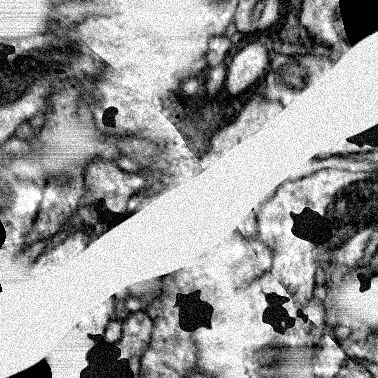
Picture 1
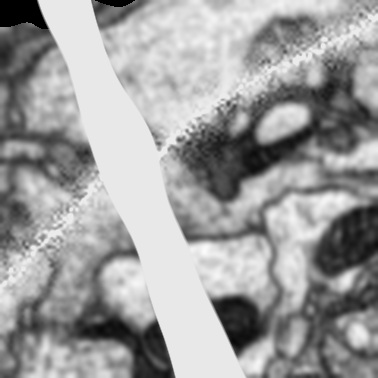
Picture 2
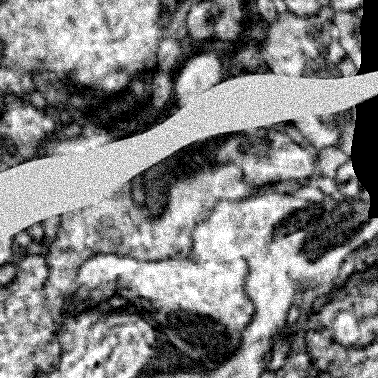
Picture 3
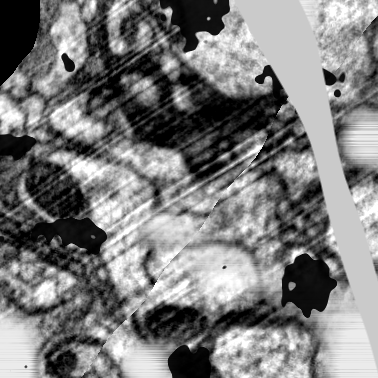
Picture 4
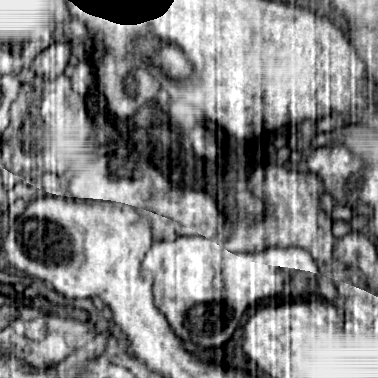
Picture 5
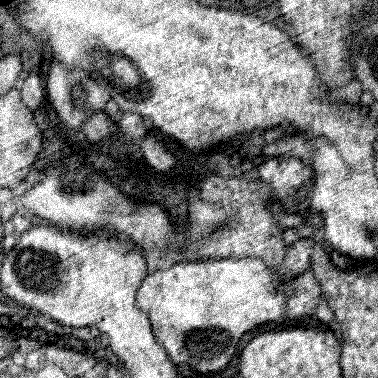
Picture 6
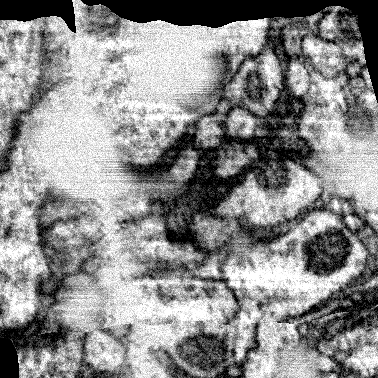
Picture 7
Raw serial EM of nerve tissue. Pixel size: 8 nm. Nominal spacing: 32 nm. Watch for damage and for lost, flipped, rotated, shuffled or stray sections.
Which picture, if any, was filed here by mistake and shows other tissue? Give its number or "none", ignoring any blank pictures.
none

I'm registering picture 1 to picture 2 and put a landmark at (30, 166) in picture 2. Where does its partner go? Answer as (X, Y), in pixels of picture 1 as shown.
(105, 165)

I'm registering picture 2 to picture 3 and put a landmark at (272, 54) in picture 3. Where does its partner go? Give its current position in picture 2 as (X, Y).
(362, 95)

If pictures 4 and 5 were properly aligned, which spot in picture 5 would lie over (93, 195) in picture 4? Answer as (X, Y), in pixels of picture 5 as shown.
(88, 237)

